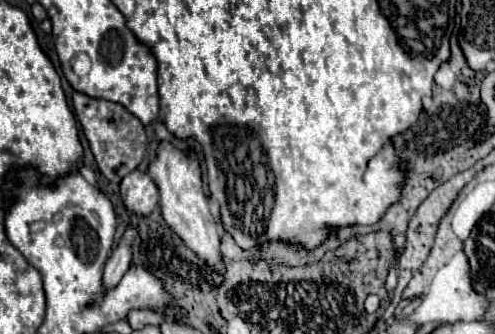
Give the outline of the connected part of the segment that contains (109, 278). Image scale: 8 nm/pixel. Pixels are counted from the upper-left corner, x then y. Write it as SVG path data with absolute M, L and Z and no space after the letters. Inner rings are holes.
M128 224L122 240L118 242L118 246L112 252L110 260L106 262L106 268L104 268L104 286L106 288L116 286L120 282L120 278L124 276L124 272L128 270L130 260L132 260L132 246L134 246L134 238L136 236L138 236L136 226Z

